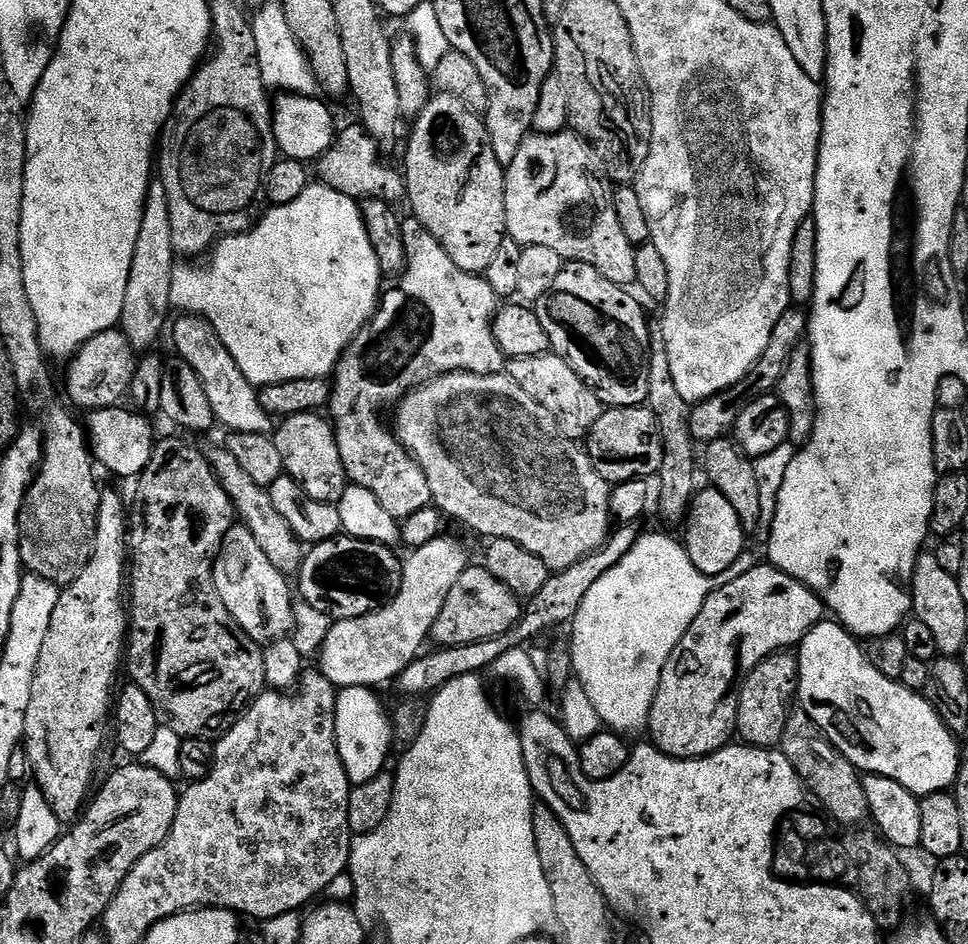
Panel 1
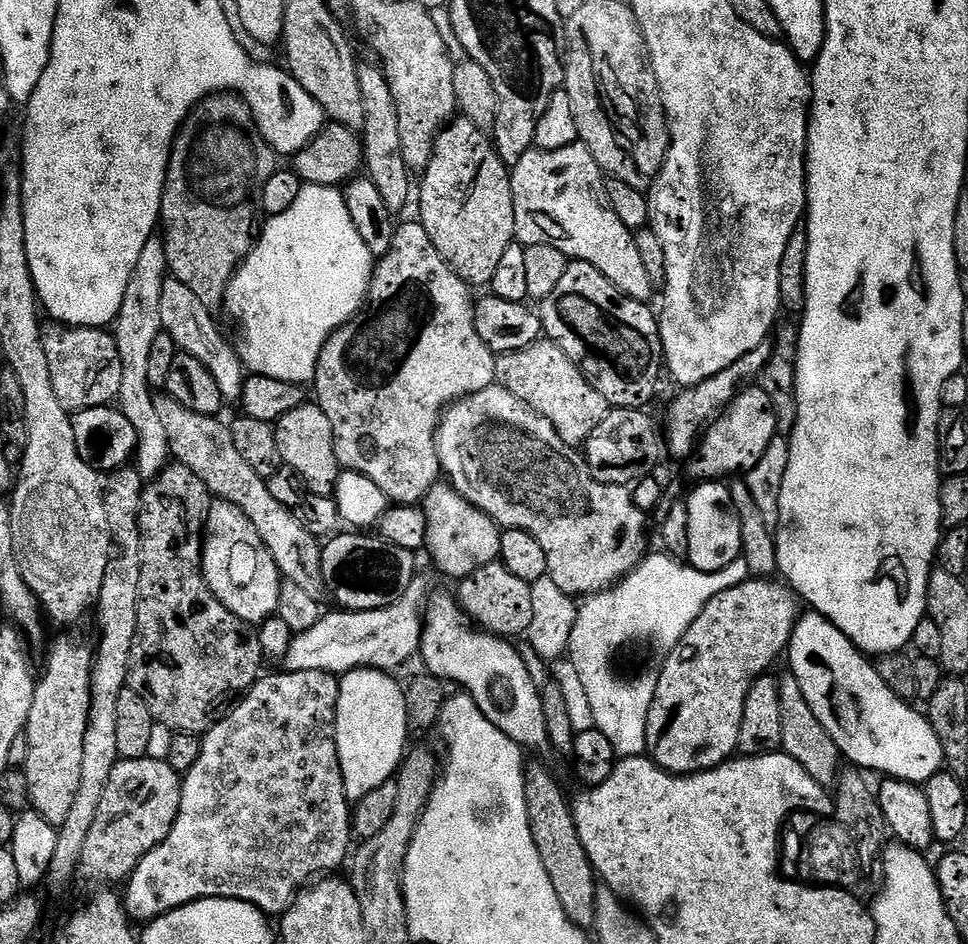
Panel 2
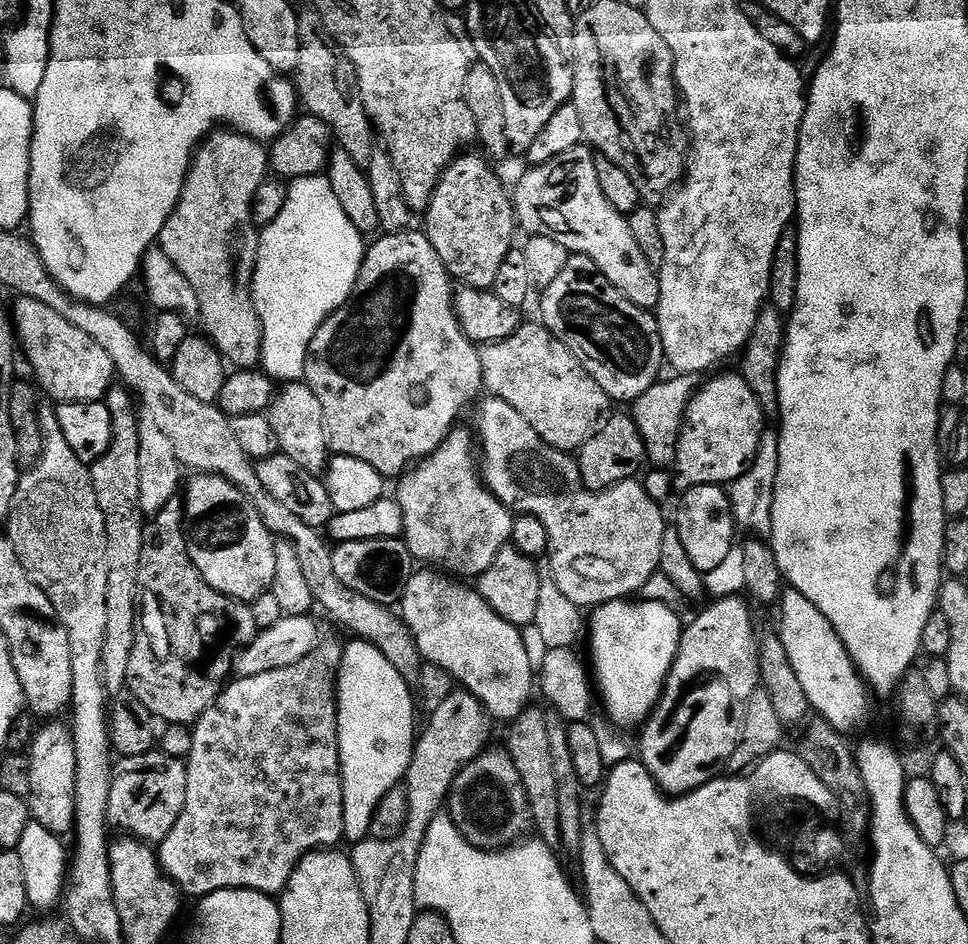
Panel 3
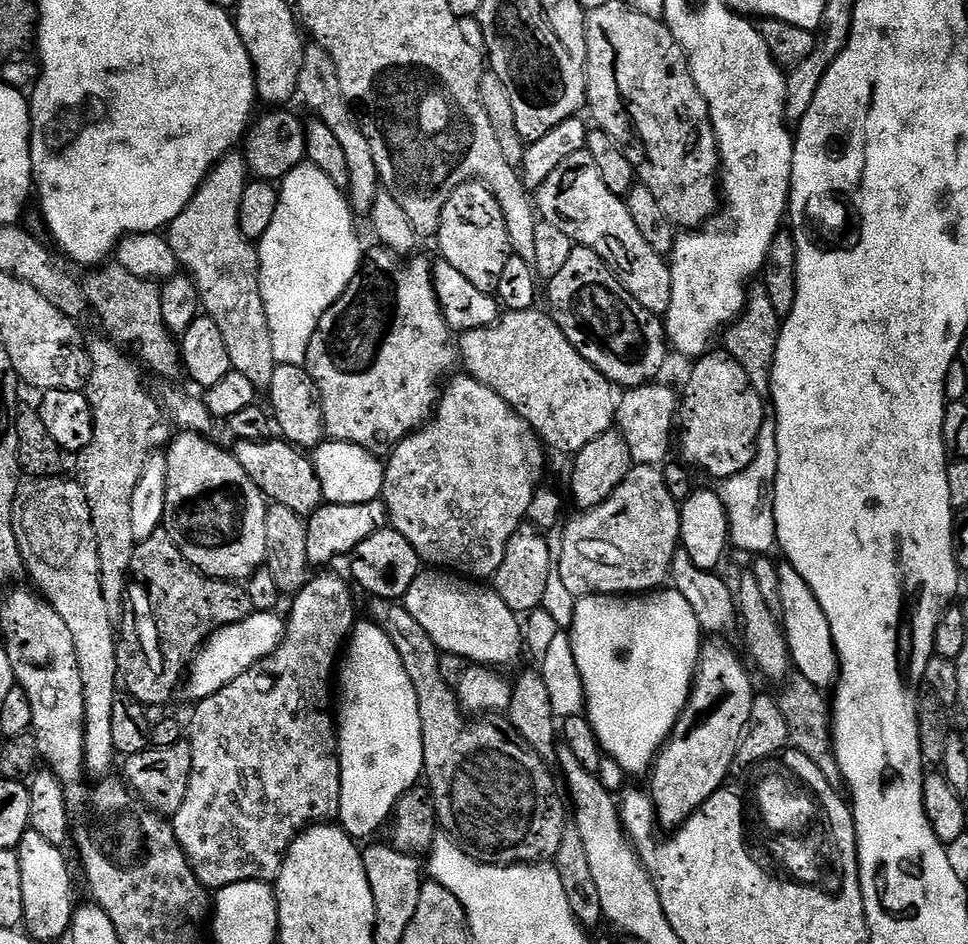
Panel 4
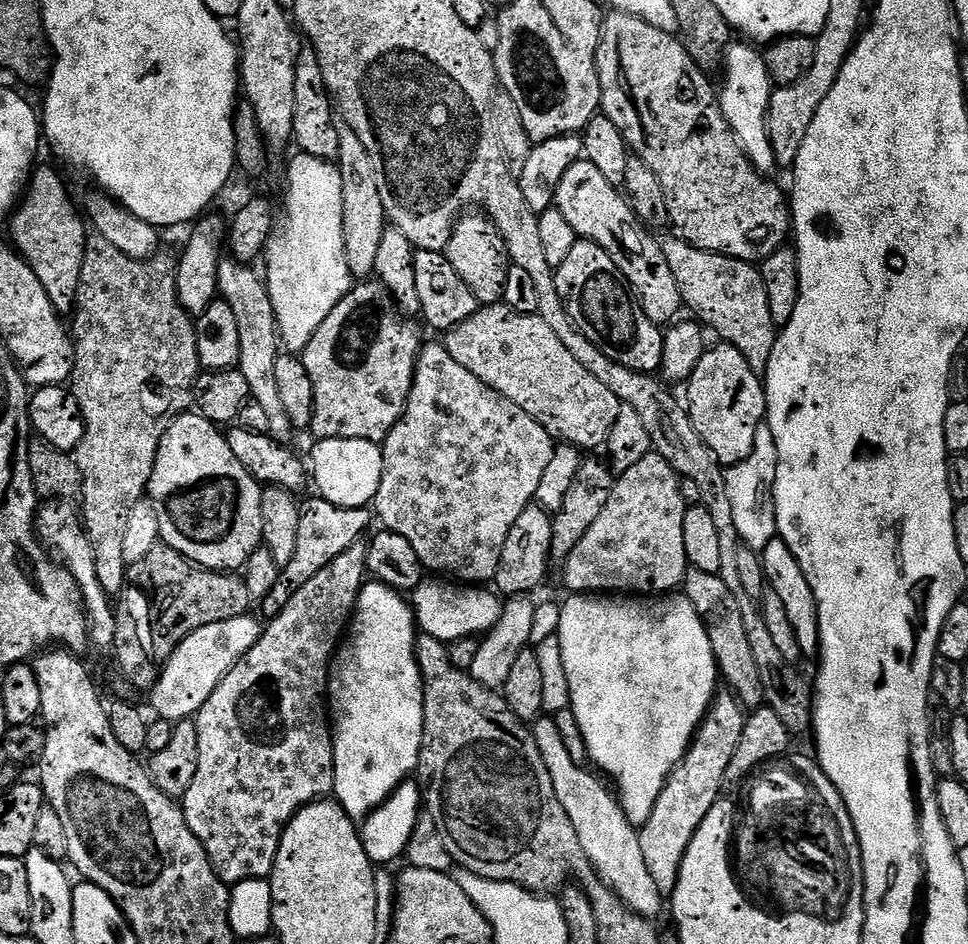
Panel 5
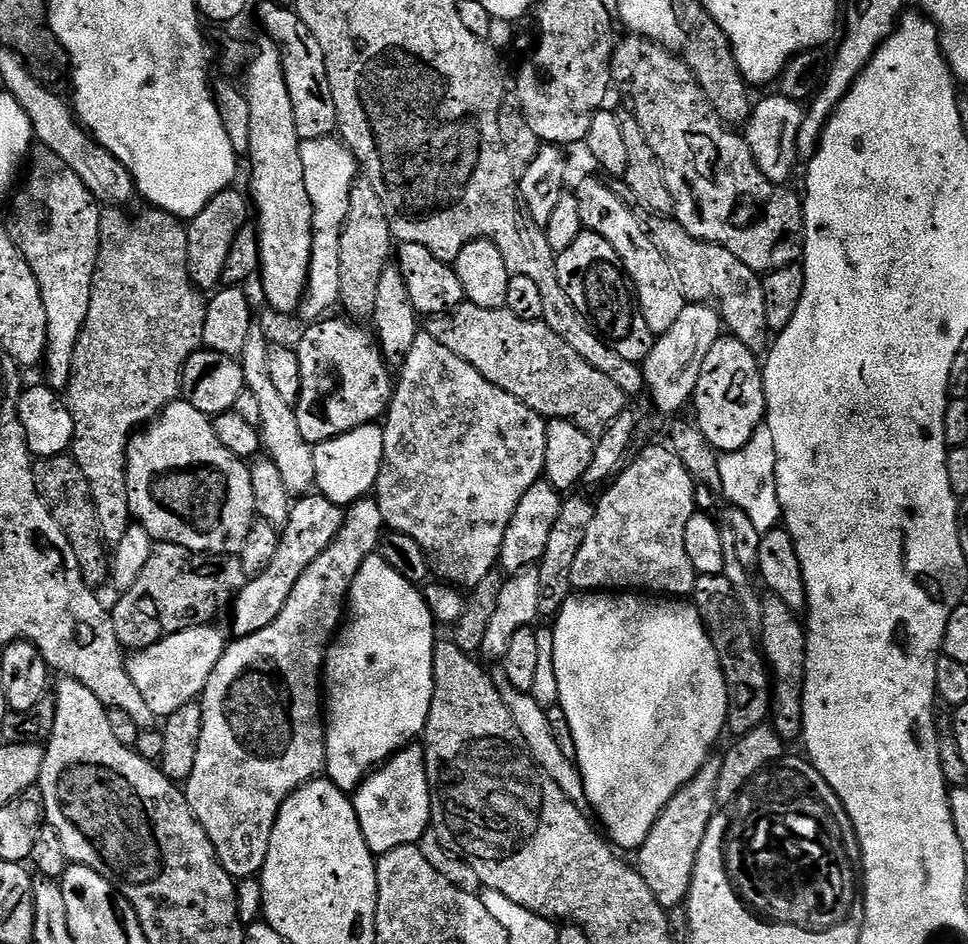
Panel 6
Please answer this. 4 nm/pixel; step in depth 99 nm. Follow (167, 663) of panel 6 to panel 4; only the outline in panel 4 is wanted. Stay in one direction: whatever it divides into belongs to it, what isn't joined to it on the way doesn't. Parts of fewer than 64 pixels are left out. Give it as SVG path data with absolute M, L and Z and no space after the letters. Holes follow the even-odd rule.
M279 611L253 612L242 622L220 628L204 641L203 648L196 653L186 680L186 692L199 702L213 696L218 690L240 677L250 666L262 662L284 641L286 620Z

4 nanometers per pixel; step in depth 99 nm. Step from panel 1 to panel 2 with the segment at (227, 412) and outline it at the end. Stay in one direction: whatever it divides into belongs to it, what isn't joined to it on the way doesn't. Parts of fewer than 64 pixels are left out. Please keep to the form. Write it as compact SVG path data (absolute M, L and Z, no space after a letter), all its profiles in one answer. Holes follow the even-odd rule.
M169 278L162 286L162 298L160 308L162 313L162 331L174 338L179 351L190 354L210 370L214 382L218 382L218 390L224 396L225 401L239 401L244 385L246 369L235 343L228 344L226 337L220 333L216 325L213 309L208 308L190 286L186 286L180 280Z

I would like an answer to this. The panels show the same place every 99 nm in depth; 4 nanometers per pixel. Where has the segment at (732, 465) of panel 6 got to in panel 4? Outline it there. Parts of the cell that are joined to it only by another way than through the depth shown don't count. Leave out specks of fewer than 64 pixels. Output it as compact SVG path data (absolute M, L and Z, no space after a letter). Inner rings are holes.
M765 415L762 422L762 430L758 434L758 442L756 443L756 453L754 454L754 462L750 462L750 466L746 466L746 470L742 470L738 474L731 476L729 480L723 481L719 485L718 491L724 509L728 515L728 534L730 544L733 549L741 548L744 552L760 552L756 554L768 554L771 548L777 547L776 543L776 519L774 518L774 490L776 489L776 475L778 474L778 442L776 441L776 417L775 415Z

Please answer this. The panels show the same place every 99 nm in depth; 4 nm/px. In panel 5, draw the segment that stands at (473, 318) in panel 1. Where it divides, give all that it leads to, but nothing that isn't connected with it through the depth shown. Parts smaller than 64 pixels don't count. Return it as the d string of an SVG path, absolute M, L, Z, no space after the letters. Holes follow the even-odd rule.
M375 278L357 283L345 294L342 302L330 310L330 318L326 318L326 322L314 330L314 338L310 338L302 353L304 365L310 373L310 382L314 382L314 410L310 432L316 440L358 438L383 445L390 430L394 430L402 418L412 389L416 359L420 357L422 339L420 340L419 330L412 324L415 323L411 319L402 319L402 313L386 286Z

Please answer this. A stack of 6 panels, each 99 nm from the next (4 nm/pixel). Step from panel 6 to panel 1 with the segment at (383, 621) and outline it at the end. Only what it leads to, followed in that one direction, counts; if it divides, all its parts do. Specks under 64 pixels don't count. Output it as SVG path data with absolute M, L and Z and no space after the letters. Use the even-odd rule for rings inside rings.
M341 688L336 693L336 741L342 766L346 766L348 781L354 786L370 782L385 771L388 751L393 751L392 721L389 709L375 696L371 688Z

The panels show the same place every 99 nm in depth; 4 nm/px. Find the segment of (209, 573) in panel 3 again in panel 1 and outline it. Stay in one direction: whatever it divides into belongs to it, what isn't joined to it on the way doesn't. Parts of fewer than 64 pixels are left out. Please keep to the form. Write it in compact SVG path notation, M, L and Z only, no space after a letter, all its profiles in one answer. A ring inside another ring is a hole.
M234 526L230 529L220 555L216 557L214 586L234 622L238 622L241 630L261 646L285 639L291 633L294 592L288 589L288 580L289 577L279 572L270 558L266 558L262 546L258 546L248 528Z

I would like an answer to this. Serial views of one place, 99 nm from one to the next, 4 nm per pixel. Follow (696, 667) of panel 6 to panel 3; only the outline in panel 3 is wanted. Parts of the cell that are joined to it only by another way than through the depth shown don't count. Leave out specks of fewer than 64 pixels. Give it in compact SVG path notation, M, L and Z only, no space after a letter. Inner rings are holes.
M625 598L625 599L622 599L622 600L611 600L608 604L601 604L601 605L599 605L599 607L597 607L595 609L595 611L593 611L591 613L591 616L592 615L593 616L592 616L592 664L590 663L590 668L591 668L591 671L594 673L595 683L596 684L597 684L597 682L600 683L600 692L599 692L599 688L598 688L599 699L600 699L600 696L601 696L601 698L604 699L605 706L608 707L608 708L614 707L615 704L624 704L624 703L627 702L627 700L629 700L629 702L633 704L633 708L628 708L628 709L625 710L624 716L616 708L612 708L612 709L609 710L609 712L606 712L607 719L611 720L613 724L619 726L621 729L629 730L628 728L634 727L635 724L636 724L636 719L638 719L640 715L642 715L641 717L644 717L644 718L647 718L647 717L651 716L653 708L656 707L657 702L660 700L660 695L663 694L663 692L664 692L664 683L666 683L666 681L668 680L668 675L672 673L672 667L674 666L674 662L676 661L676 655L678 655L680 653L680 638L681 638L681 635L682 635L682 623L680 624L680 616L679 616L678 613L675 612L674 609L671 608L672 606L673 605L671 603L668 603L668 602L665 602L665 601L662 601L662 600L650 600L650 599L647 599L647 598L636 598L636 599Z

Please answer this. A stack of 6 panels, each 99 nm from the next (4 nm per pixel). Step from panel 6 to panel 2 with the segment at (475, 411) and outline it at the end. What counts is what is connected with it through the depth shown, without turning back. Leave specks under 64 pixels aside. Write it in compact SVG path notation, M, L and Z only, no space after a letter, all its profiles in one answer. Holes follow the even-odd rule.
M437 482L424 495L422 509L426 518L426 552L448 576L463 578L474 574L487 564L495 564L500 558L501 527L482 510L462 498L447 482Z

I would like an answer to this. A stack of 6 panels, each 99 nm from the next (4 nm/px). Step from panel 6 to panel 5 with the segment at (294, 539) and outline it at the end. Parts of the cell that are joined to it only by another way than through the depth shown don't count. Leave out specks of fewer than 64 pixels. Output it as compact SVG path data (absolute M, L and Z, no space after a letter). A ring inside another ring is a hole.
M319 498L303 501L298 518L297 552L283 569L280 580L262 601L265 617L277 616L286 602L290 602L292 594L302 590L302 586L306 586L306 582L310 582L310 578L314 578L318 570L326 570L326 566L330 566L330 562L338 558L338 554L361 543L363 536L360 535L371 526L372 520L374 524L373 513L368 508L343 508Z

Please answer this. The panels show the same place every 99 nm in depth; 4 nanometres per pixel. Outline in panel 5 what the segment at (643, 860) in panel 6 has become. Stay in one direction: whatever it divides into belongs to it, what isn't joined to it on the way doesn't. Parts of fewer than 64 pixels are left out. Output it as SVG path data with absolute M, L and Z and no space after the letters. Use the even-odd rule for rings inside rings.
M728 690L721 691L708 707L704 721L688 745L688 752L681 758L678 767L668 775L662 794L658 794L658 802L654 802L654 810L650 810L650 818L639 825L646 867L650 870L650 878L654 878L654 886L658 886L660 895L665 898L672 895L682 858L698 826L702 826L702 818L710 814L725 791L726 766L730 766L730 758L734 758L734 750L742 738L745 719L745 709L736 697Z

